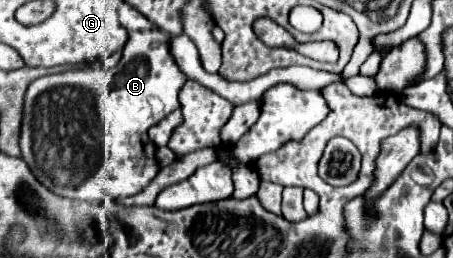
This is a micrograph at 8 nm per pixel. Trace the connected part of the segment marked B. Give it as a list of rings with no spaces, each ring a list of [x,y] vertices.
[[[131,32],[127,44],[123,46],[123,56],[117,68],[107,70],[105,66],[97,64],[49,74],[31,82],[23,102],[23,122],[19,136],[21,156],[35,178],[43,182],[47,190],[63,198],[105,202],[133,196],[141,192],[161,170],[155,158],[157,148],[151,142],[147,130],[161,122],[163,116],[171,114],[171,110],[181,106],[177,96],[185,80],[187,76],[183,70],[179,70],[179,66],[175,66],[175,60],[169,54],[167,32]]]

